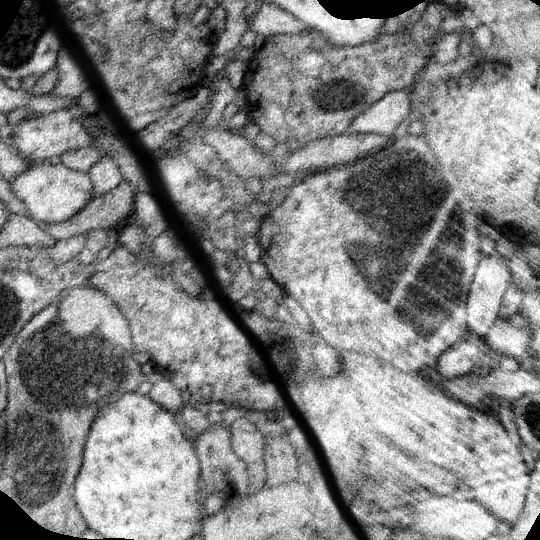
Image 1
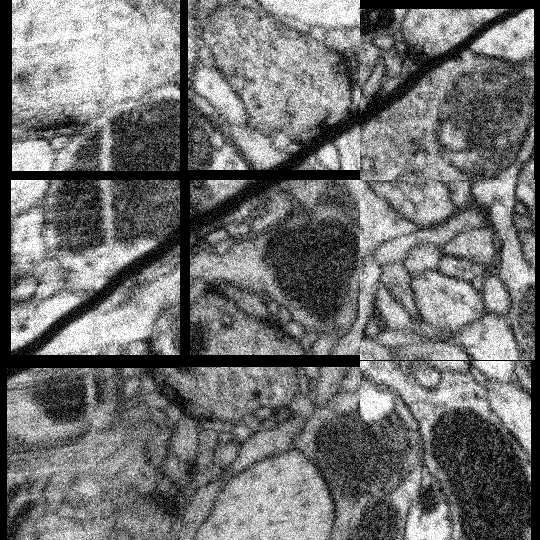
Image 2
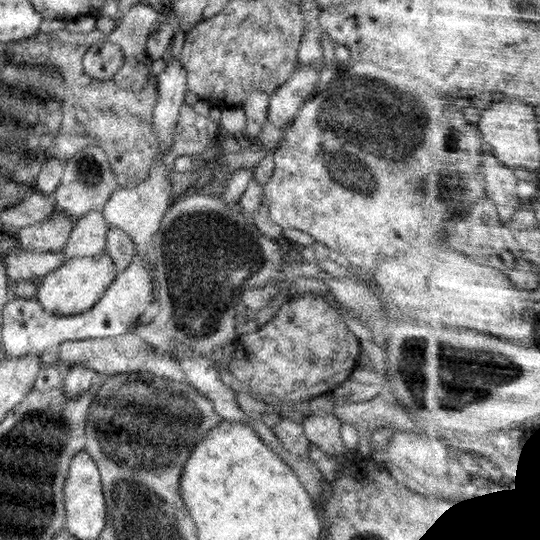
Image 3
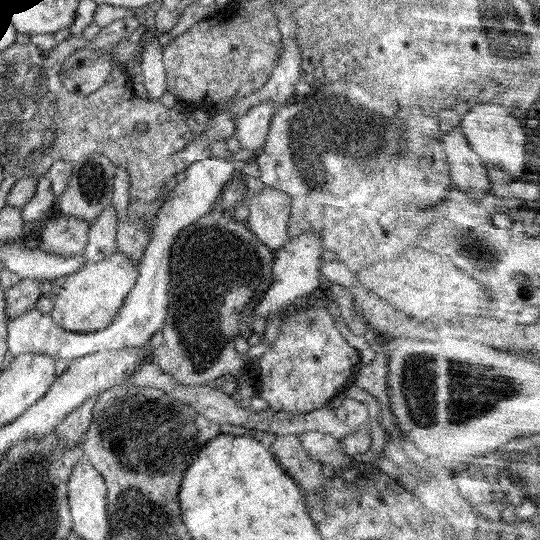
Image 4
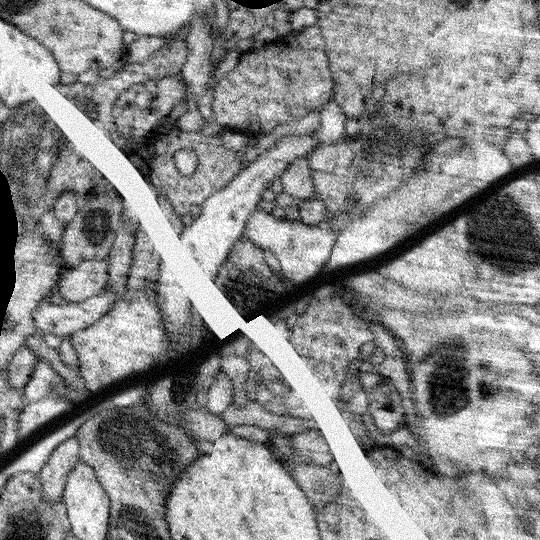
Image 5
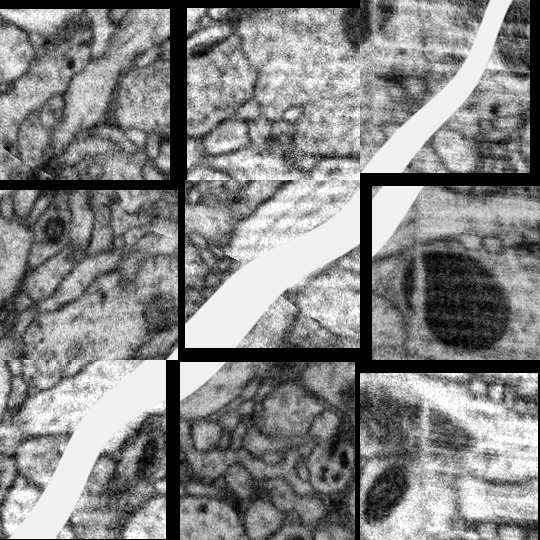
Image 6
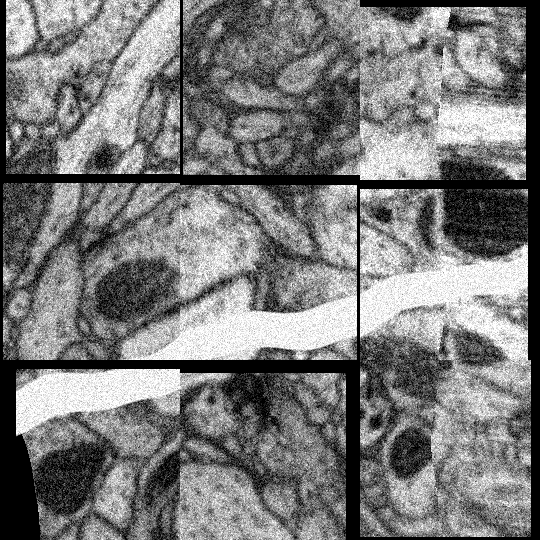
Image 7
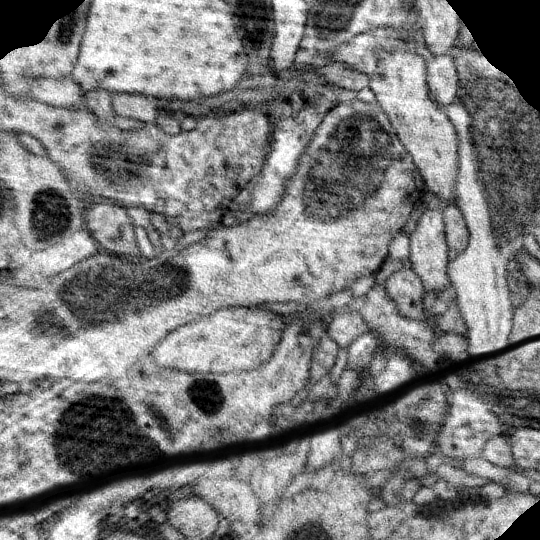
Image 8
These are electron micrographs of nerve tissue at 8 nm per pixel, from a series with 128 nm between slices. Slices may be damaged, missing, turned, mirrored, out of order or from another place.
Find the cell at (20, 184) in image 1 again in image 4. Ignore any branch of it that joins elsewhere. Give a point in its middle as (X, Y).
(88, 302)

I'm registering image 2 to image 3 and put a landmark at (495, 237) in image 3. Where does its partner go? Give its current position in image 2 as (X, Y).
(45, 270)

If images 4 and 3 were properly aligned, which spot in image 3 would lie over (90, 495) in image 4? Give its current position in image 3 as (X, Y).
(80, 479)

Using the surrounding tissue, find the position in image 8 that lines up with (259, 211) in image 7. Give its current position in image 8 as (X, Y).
(290, 306)

